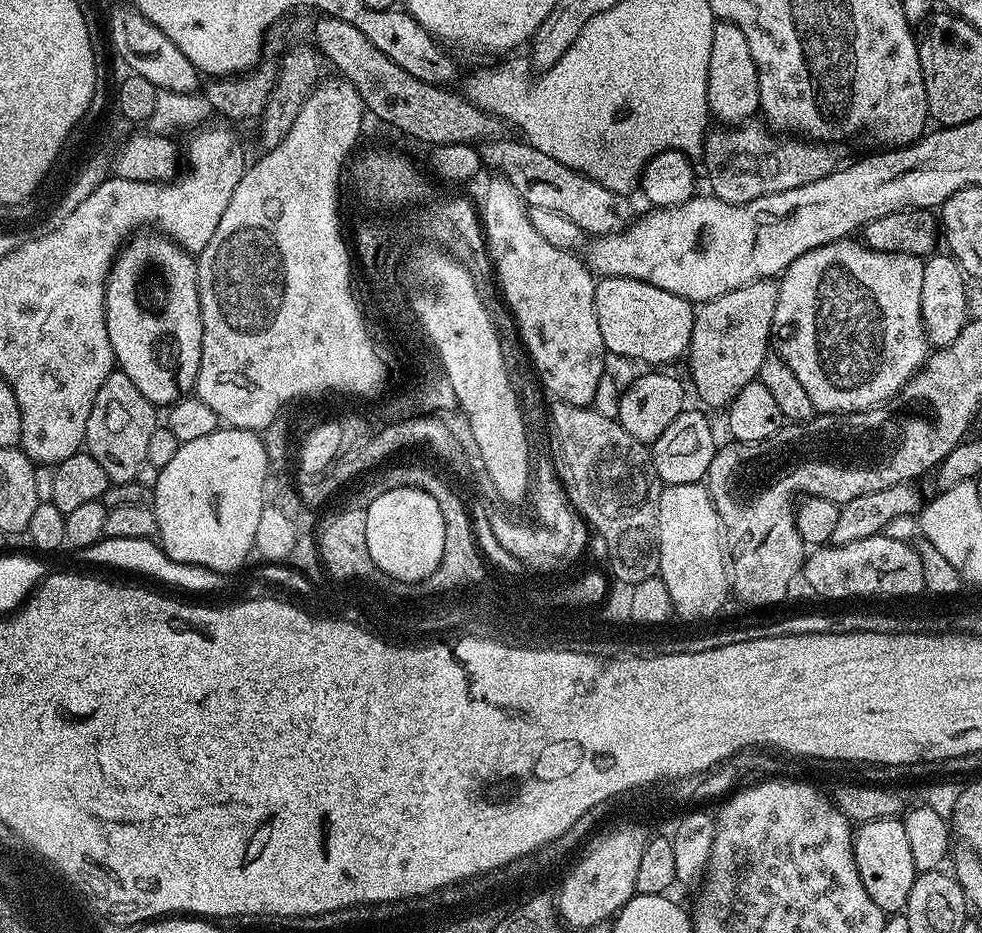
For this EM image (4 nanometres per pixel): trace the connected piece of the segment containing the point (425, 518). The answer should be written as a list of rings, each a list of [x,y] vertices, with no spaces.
[[[420,488],[390,490],[366,504],[366,546],[370,558],[396,580],[425,580],[439,566],[446,526],[438,502]]]

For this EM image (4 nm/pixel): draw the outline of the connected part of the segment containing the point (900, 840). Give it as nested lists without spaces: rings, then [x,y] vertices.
[[[876,819],[861,823],[855,829],[852,849],[862,886],[866,886],[866,894],[874,898],[885,914],[903,913],[908,906],[910,886],[914,886],[918,875],[914,857],[910,854],[910,842],[906,838],[903,819]]]

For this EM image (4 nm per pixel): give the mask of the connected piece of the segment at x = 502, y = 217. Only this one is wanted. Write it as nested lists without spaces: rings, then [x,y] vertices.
[[[495,178],[484,188],[484,208],[482,223],[488,254],[494,265],[494,274],[500,279],[500,288],[504,291],[504,300],[510,311],[516,315],[516,324],[520,327],[520,336],[528,347],[528,356],[544,383],[544,388],[557,401],[587,408],[595,401],[596,391],[601,380],[605,379],[604,356],[606,349],[602,342],[602,330],[598,330],[598,314],[594,310],[594,294],[597,281],[592,280],[593,273],[579,260],[579,255],[558,250],[550,246],[528,217],[529,207],[524,199],[503,178]]]

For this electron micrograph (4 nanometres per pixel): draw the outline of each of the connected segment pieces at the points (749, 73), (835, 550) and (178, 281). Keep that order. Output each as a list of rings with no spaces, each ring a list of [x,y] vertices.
[[[727,22],[717,23],[710,42],[710,70],[708,71],[708,106],[713,117],[721,116],[724,122],[744,122],[760,112],[758,70],[750,54],[750,42],[738,26]]]
[[[889,534],[858,538],[854,542],[820,546],[807,553],[802,569],[805,580],[814,591],[828,600],[848,600],[851,596],[916,596],[925,591],[922,558],[915,547]]]
[[[137,231],[135,235],[117,251],[116,257],[112,261],[112,268],[108,271],[108,282],[104,286],[104,313],[106,314],[106,330],[110,334],[110,346],[112,347],[115,363],[118,365],[119,371],[124,372],[126,378],[130,378],[130,382],[134,382],[134,386],[138,386],[138,390],[142,390],[142,394],[147,400],[157,406],[171,406],[175,404],[177,400],[185,399],[185,397],[195,389],[198,366],[202,358],[202,314],[200,313],[196,260],[194,259],[193,253],[181,248],[171,236],[165,234],[163,231]]]

